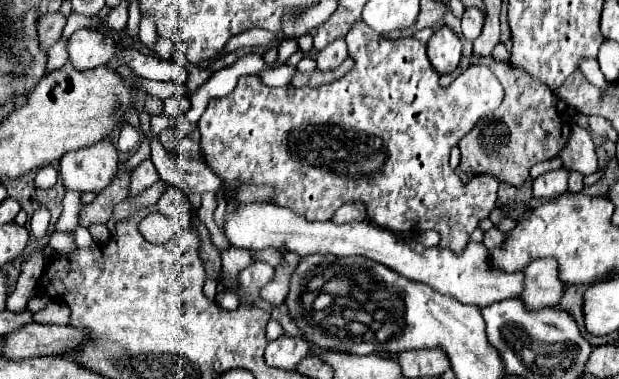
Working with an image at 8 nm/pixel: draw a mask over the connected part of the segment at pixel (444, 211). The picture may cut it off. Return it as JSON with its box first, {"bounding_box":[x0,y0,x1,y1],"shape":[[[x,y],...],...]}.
{"bounding_box":[197,22,503,250],"shape":[[[357,22],[357,26],[353,26],[353,30],[349,30],[349,34],[345,36],[345,42],[349,46],[349,56],[353,58],[355,66],[343,78],[339,78],[331,84],[325,84],[319,88],[293,88],[293,86],[267,88],[265,84],[261,84],[261,80],[257,76],[241,76],[231,94],[211,100],[205,114],[201,116],[201,120],[197,124],[201,130],[201,150],[205,154],[205,162],[209,162],[213,172],[221,174],[221,178],[225,178],[225,182],[273,186],[275,188],[273,202],[279,206],[285,206],[289,210],[295,210],[299,216],[303,216],[307,220],[331,220],[339,206],[343,206],[347,202],[365,202],[369,220],[373,220],[381,228],[387,228],[387,230],[393,230],[399,234],[415,232],[415,230],[421,230],[421,232],[439,230],[441,232],[441,242],[439,242],[441,248],[461,250],[461,246],[465,246],[465,242],[469,242],[469,234],[495,208],[499,182],[497,182],[497,178],[487,176],[487,184],[475,184],[475,182],[464,184],[459,180],[459,176],[449,168],[449,152],[473,128],[473,122],[477,122],[477,118],[493,112],[501,104],[503,88],[501,88],[497,76],[487,66],[469,66],[449,88],[441,88],[439,86],[439,74],[437,74],[437,70],[433,70],[431,62],[427,60],[425,44],[415,40],[415,38],[389,40],[389,38],[383,38],[381,34],[373,32],[367,24]]]}

